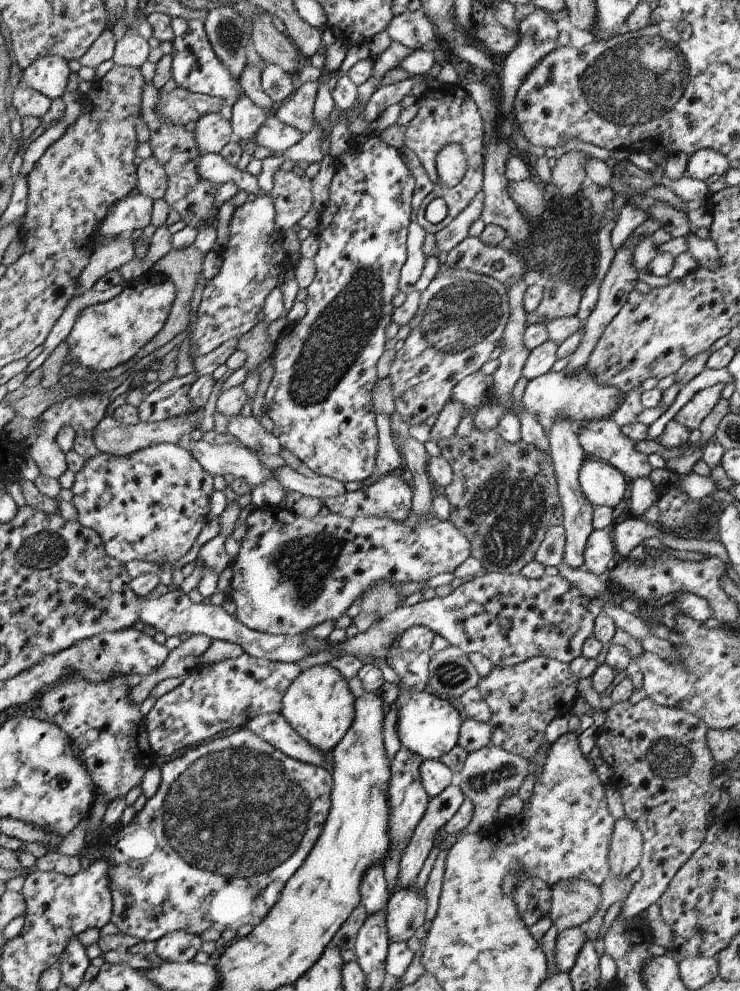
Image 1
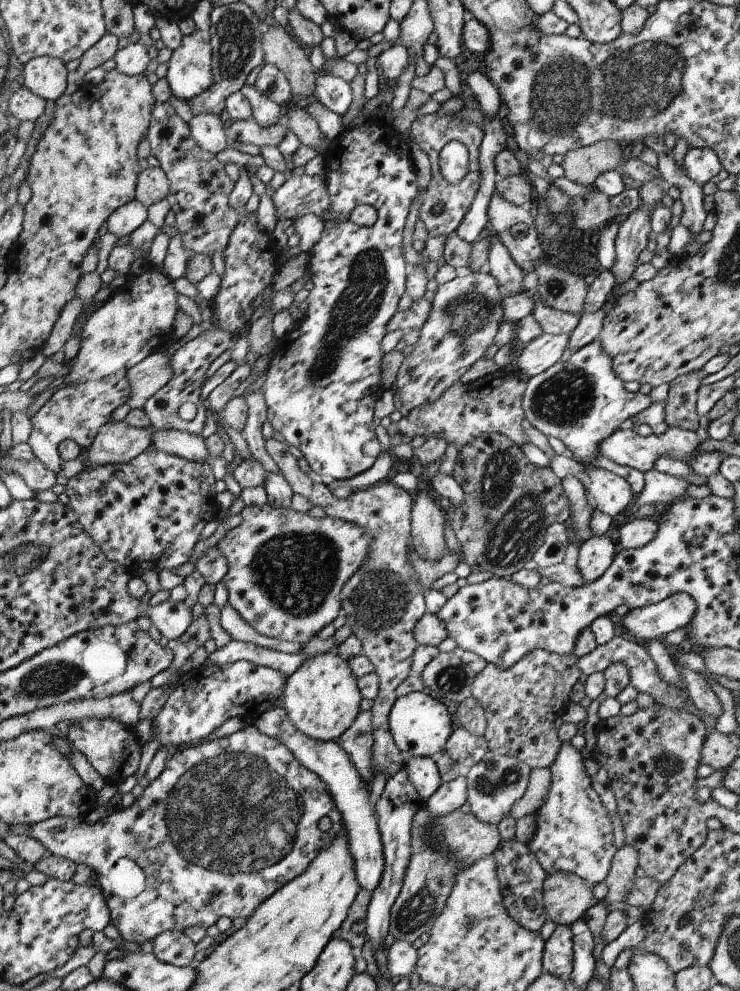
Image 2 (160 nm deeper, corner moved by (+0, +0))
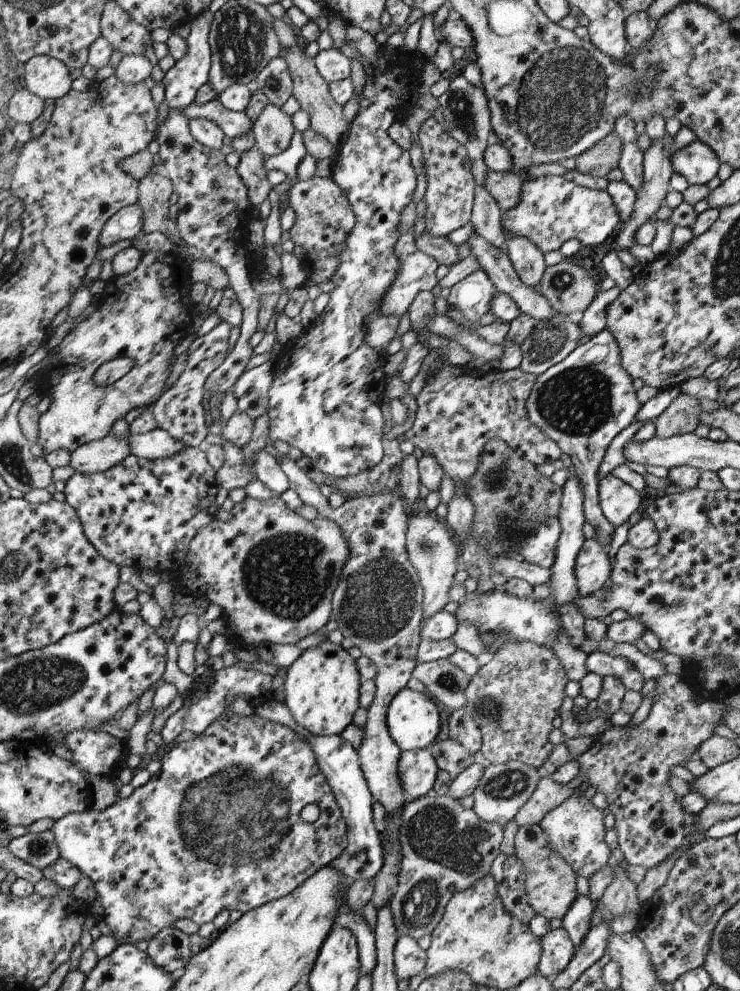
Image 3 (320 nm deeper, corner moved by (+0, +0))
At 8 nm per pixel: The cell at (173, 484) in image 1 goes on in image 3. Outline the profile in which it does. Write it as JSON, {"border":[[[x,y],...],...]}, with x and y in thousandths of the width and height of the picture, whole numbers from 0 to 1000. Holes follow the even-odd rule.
{"border":[[[277,450],[269,451],[250,451],[230,460],[219,464],[197,464],[174,459],[166,466],[157,468],[147,474],[126,477],[124,479],[101,477],[89,487],[89,493],[85,496],[88,501],[88,507],[101,513],[105,517],[107,524],[111,525],[112,536],[116,537],[118,544],[122,545],[128,551],[128,555],[139,561],[141,564],[149,565],[155,568],[157,571],[173,571],[173,573],[181,573],[181,576],[191,578],[195,575],[205,575],[209,578],[223,578],[226,576],[242,577],[246,574],[247,568],[250,567],[251,559],[254,558],[254,549],[269,540],[269,536],[276,534],[276,531],[285,529],[295,511],[292,511],[292,498],[297,494],[297,488],[292,486],[292,474],[285,470],[284,464],[280,463]]]}

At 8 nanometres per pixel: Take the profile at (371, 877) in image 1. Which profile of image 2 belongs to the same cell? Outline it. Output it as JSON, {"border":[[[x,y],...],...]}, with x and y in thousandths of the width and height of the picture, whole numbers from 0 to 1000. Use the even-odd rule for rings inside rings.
{"border":[[[381,712],[354,719],[347,725],[345,733],[358,742],[374,745],[374,748],[388,753],[389,757],[393,757],[395,761],[412,774],[416,774],[416,777],[426,778],[442,790],[447,804],[459,818],[466,834],[465,838],[473,848],[473,859],[478,866],[480,882],[485,893],[500,900],[511,896],[522,870],[509,817],[505,809],[500,807],[500,792],[486,783],[485,776],[476,769],[474,762],[458,752],[455,747],[438,749],[407,740],[405,736],[389,725],[388,717]]]}

